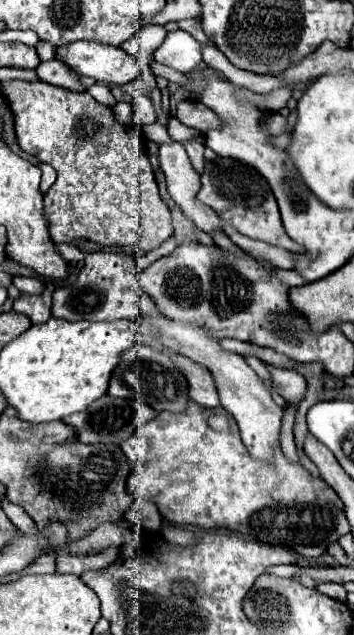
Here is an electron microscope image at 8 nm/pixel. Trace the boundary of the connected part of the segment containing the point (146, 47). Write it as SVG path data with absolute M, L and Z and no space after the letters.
M152 25L152 27L144 27L142 31L134 33L122 47L128 49L128 53L132 57L136 57L138 61L138 67L142 69L142 77L144 75L152 75L150 73L150 59L152 59L152 53L162 45L166 37L166 31L162 25Z

